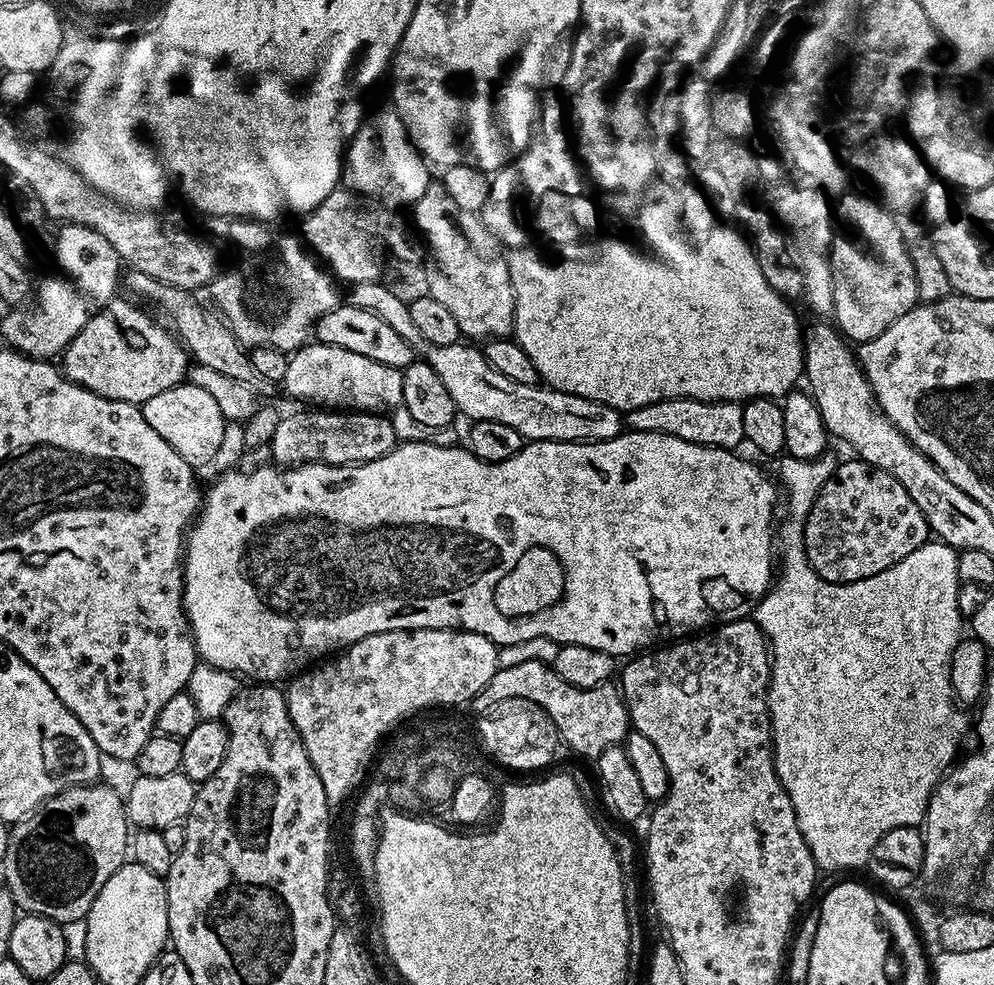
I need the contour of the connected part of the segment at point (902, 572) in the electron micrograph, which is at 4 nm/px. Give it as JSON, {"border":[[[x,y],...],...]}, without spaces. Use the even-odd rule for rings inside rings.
{"border":[[[825,454],[825,455],[823,455],[823,456],[819,456],[819,457],[818,457],[818,458],[814,458],[814,459],[813,459],[813,460],[806,460],[806,459],[804,459],[804,458],[794,458],[794,457],[793,457],[793,456],[789,456],[789,455],[785,455],[785,456],[784,456],[784,457],[783,457],[783,460],[784,460],[784,473],[782,473],[782,474],[781,474],[781,476],[780,476],[780,480],[781,480],[781,481],[780,481],[780,480],[779,480],[779,483],[780,483],[780,484],[781,484],[781,485],[782,485],[782,488],[783,488],[783,484],[782,484],[782,483],[784,483],[784,488],[785,488],[785,490],[786,490],[786,491],[788,491],[788,505],[786,505],[786,506],[785,506],[785,508],[784,508],[784,505],[783,505],[783,508],[782,508],[782,520],[783,520],[783,516],[784,516],[784,525],[782,525],[782,526],[781,526],[781,528],[780,528],[780,525],[779,525],[779,528],[778,528],[778,575],[777,575],[777,576],[776,576],[776,577],[775,577],[775,580],[774,580],[774,583],[773,583],[773,585],[772,585],[772,587],[771,587],[771,588],[769,588],[769,589],[768,589],[768,593],[766,593],[766,594],[765,594],[765,596],[764,596],[764,597],[762,597],[762,599],[760,599],[760,602],[759,602],[759,604],[757,604],[757,605],[756,605],[756,607],[755,607],[755,609],[754,609],[754,619],[755,619],[755,621],[756,621],[756,625],[757,625],[757,626],[758,626],[758,627],[759,627],[759,628],[761,628],[761,630],[762,630],[762,631],[764,631],[764,635],[765,635],[765,636],[767,636],[767,638],[768,638],[768,647],[769,647],[769,649],[770,649],[770,663],[771,663],[771,666],[772,666],[772,674],[771,674],[771,676],[769,676],[769,677],[768,677],[768,716],[769,716],[769,718],[770,718],[770,719],[772,719],[772,758],[773,758],[773,760],[775,760],[775,762],[776,762],[776,773],[777,773],[777,774],[778,774],[778,778],[779,778],[779,779],[780,779],[780,781],[781,781],[781,782],[782,782],[782,786],[783,786],[783,787],[784,787],[784,789],[785,789],[785,790],[786,790],[786,794],[787,794],[787,795],[788,795],[788,797],[789,797],[789,798],[790,798],[790,802],[791,802],[791,803],[792,803],[792,805],[793,805],[793,806],[794,806],[794,814],[795,814],[795,815],[796,815],[796,817],[797,817],[797,818],[798,818],[798,830],[802,830],[802,838],[806,838],[806,846],[810,846],[810,854],[811,854],[811,855],[812,855],[812,856],[813,856],[813,857],[814,857],[814,859],[816,859],[816,866],[817,866],[817,869],[820,869],[820,870],[824,870],[824,868],[829,868],[829,870],[830,870],[830,871],[832,871],[832,872],[840,872],[840,871],[842,871],[842,870],[843,870],[843,868],[860,868],[860,869],[863,869],[863,868],[864,868],[864,867],[865,867],[865,865],[867,865],[867,862],[868,862],[868,856],[869,856],[869,854],[870,854],[870,853],[872,853],[872,851],[873,851],[873,850],[874,850],[874,846],[875,846],[875,845],[876,845],[876,843],[878,843],[878,841],[880,841],[880,839],[881,839],[881,838],[883,838],[883,837],[884,837],[884,835],[885,835],[885,834],[886,834],[886,833],[888,833],[888,832],[889,832],[889,831],[890,831],[890,830],[894,830],[894,829],[895,829],[895,828],[915,828],[915,827],[917,827],[917,826],[920,826],[920,825],[923,825],[923,822],[924,822],[924,815],[925,815],[925,814],[926,814],[926,806],[927,806],[927,805],[928,805],[928,800],[929,800],[929,799],[930,799],[930,798],[931,798],[931,796],[932,796],[932,790],[933,790],[933,788],[935,788],[935,786],[936,786],[936,784],[937,784],[937,783],[938,783],[938,781],[939,781],[939,780],[940,780],[940,777],[941,777],[941,776],[943,776],[943,775],[944,775],[944,773],[945,773],[945,772],[947,772],[947,771],[948,771],[948,769],[949,769],[949,768],[951,768],[951,767],[952,767],[952,765],[953,765],[953,763],[954,763],[954,761],[955,761],[955,760],[956,760],[956,759],[957,759],[957,756],[958,756],[958,753],[956,753],[956,751],[958,751],[958,750],[959,750],[959,748],[960,748],[960,735],[962,735],[962,734],[963,734],[963,732],[964,732],[964,728],[963,728],[963,724],[964,724],[964,716],[963,716],[963,714],[962,714],[962,713],[960,713],[960,712],[959,712],[959,710],[960,710],[960,711],[961,711],[961,709],[960,709],[960,708],[959,708],[959,707],[957,707],[957,705],[956,705],[956,704],[955,704],[955,703],[952,703],[952,704],[953,704],[953,705],[952,705],[952,704],[944,704],[944,703],[946,703],[946,702],[947,702],[947,700],[950,700],[950,688],[949,688],[949,683],[948,683],[948,666],[949,666],[949,664],[951,664],[951,662],[952,662],[952,651],[953,651],[953,650],[954,650],[954,646],[955,646],[955,645],[956,645],[956,644],[957,644],[957,643],[958,643],[958,642],[959,642],[959,641],[960,641],[960,640],[961,640],[961,639],[962,639],[962,632],[960,632],[960,623],[962,623],[962,617],[961,617],[961,614],[960,614],[960,611],[959,611],[959,610],[958,610],[958,590],[959,590],[959,589],[960,589],[960,585],[961,585],[961,582],[960,582],[960,579],[959,579],[959,578],[958,578],[958,570],[957,570],[957,569],[956,569],[956,558],[957,558],[957,555],[958,555],[958,552],[957,552],[957,549],[955,549],[955,548],[951,548],[951,547],[950,547],[950,545],[949,545],[949,544],[946,544],[946,543],[943,543],[943,542],[929,542],[929,543],[927,543],[927,544],[923,544],[923,545],[922,545],[922,546],[921,546],[921,548],[919,548],[919,549],[918,549],[918,550],[914,550],[914,554],[906,554],[906,558],[902,558],[902,562],[898,562],[898,563],[897,563],[897,564],[895,564],[895,565],[894,565],[894,566],[890,566],[890,567],[889,567],[889,568],[887,568],[887,569],[886,569],[886,570],[882,570],[882,571],[881,571],[881,572],[879,572],[879,573],[878,573],[878,574],[874,574],[874,575],[873,575],[873,576],[871,576],[871,577],[870,577],[870,578],[862,578],[862,579],[861,579],[861,580],[855,580],[855,581],[854,581],[854,582],[850,582],[850,583],[849,583],[849,584],[835,584],[835,583],[834,583],[834,582],[830,582],[830,581],[829,581],[829,580],[823,580],[823,578],[822,578],[822,577],[820,577],[820,575],[818,575],[818,574],[817,574],[817,572],[815,572],[815,571],[814,571],[814,569],[813,569],[813,568],[812,568],[812,564],[811,564],[811,563],[810,563],[810,562],[809,562],[809,561],[808,561],[808,555],[807,555],[807,554],[806,554],[806,550],[805,550],[805,549],[804,549],[804,523],[805,523],[805,522],[806,522],[806,518],[807,518],[807,517],[808,517],[808,510],[809,510],[809,507],[810,507],[810,506],[811,506],[811,505],[812,505],[812,504],[813,504],[813,502],[814,502],[814,501],[815,501],[815,500],[816,500],[816,499],[817,499],[817,498],[818,498],[818,494],[819,494],[819,493],[820,493],[820,491],[821,491],[821,490],[822,490],[822,486],[823,486],[823,485],[824,485],[824,483],[826,483],[826,481],[827,481],[827,480],[829,480],[829,479],[830,479],[830,477],[831,477],[831,476],[832,476],[832,473],[833,473],[833,471],[834,471],[834,460],[831,460],[831,458],[830,458],[830,456],[831,456],[831,455],[828,455],[828,454]],[[911,620],[913,620],[913,622],[914,622],[914,623],[916,623],[916,624],[928,624],[928,628],[929,628],[929,630],[930,630],[930,631],[932,631],[932,636],[924,636],[924,637],[922,637],[922,638],[921,638],[921,640],[920,640],[920,645],[918,645],[918,646],[917,646],[917,648],[916,648],[916,652],[912,652],[912,648],[911,648],[911,646],[910,646],[910,645],[908,645],[908,644],[904,644],[904,645],[902,645],[902,646],[901,646],[901,648],[900,648],[900,652],[901,652],[901,656],[900,656],[900,660],[901,660],[901,662],[902,662],[902,663],[904,663],[904,664],[908,664],[908,668],[909,668],[909,670],[910,670],[910,671],[912,671],[912,676],[913,676],[913,678],[914,678],[914,679],[916,679],[916,680],[896,680],[896,635],[898,635],[898,634],[899,634],[899,632],[900,632],[900,631],[902,631],[902,630],[903,630],[903,628],[904,628],[904,624],[908,624],[908,623],[910,623],[910,622],[911,622]],[[928,696],[929,696],[929,698],[930,698],[930,699],[932,699],[932,700],[937,700],[937,702],[938,702],[938,703],[940,703],[940,704],[928,704]]]}

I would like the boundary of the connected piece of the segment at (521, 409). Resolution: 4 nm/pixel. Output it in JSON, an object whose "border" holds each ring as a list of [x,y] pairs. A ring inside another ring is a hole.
{"border":[[[382,282],[354,284],[348,292],[347,303],[378,314],[410,345],[413,353],[419,359],[425,360],[434,370],[434,374],[438,374],[438,378],[442,378],[442,386],[446,386],[450,398],[454,398],[454,406],[461,417],[468,416],[469,421],[489,420],[514,426],[514,430],[518,430],[518,434],[528,442],[602,442],[625,431],[624,417],[617,408],[594,402],[590,398],[582,398],[578,394],[566,394],[557,388],[541,386],[539,383],[522,385],[521,382],[499,373],[485,358],[483,351],[471,343],[457,342],[450,346],[434,346],[426,342],[411,321],[408,305],[400,302]]]}

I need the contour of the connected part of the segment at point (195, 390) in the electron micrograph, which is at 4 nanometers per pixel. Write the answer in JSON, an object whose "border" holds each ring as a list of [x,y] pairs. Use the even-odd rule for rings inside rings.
{"border":[[[181,382],[162,394],[154,394],[143,406],[146,422],[158,430],[158,434],[187,463],[193,466],[208,466],[218,446],[221,445],[225,416],[202,386]]]}

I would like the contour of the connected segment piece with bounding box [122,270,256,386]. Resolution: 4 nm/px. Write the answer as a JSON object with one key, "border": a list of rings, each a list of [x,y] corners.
{"border":[[[130,270],[123,277],[123,285],[133,293],[133,297],[141,301],[148,301],[158,304],[159,308],[172,319],[176,338],[183,344],[189,357],[197,364],[208,366],[212,370],[225,374],[233,380],[248,385],[248,380],[252,380],[254,370],[251,357],[242,351],[242,346],[233,336],[233,332],[228,328],[223,319],[213,311],[204,312],[203,308],[196,302],[193,293],[178,290],[177,287],[166,286],[165,283],[158,282],[157,279],[150,278],[148,274],[141,271]]]}

